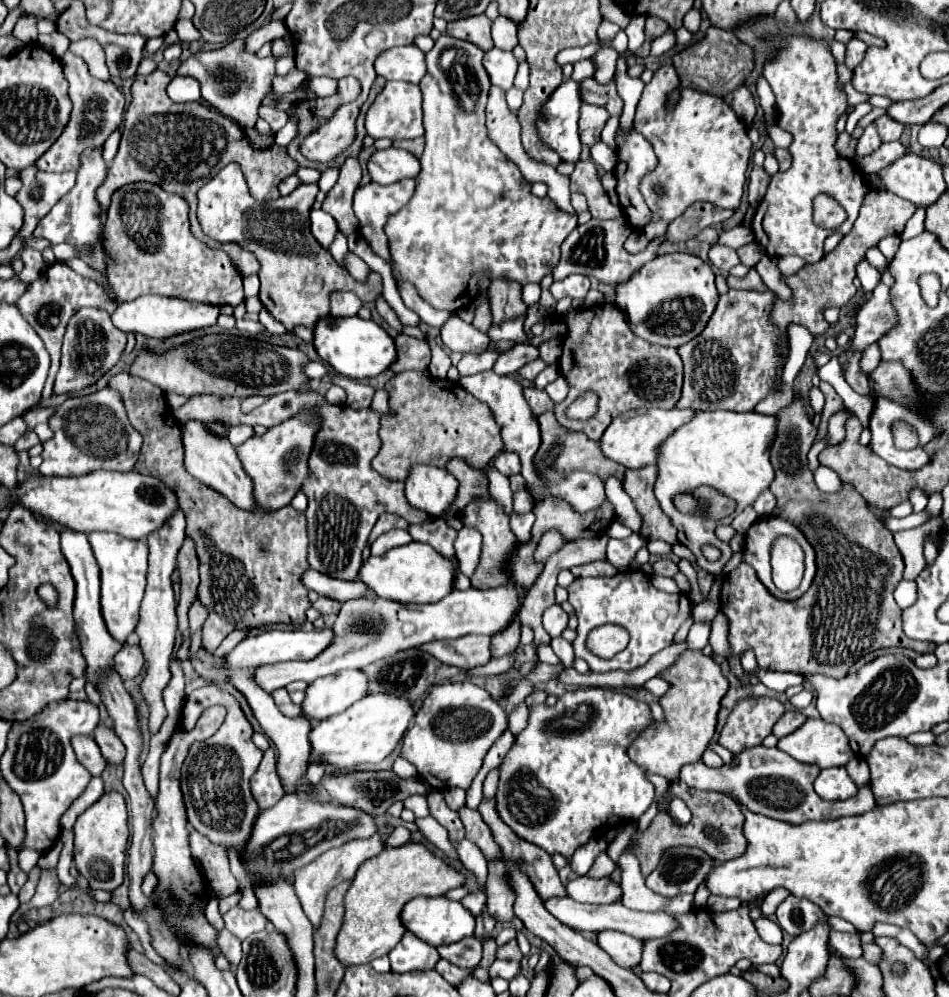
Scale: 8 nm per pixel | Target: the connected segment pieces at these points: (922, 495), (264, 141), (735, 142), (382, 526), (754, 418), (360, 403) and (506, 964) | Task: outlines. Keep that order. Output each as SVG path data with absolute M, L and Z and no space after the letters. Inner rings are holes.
M917 487L913 491L909 491L909 501L913 505L913 509L915 509L914 513L923 511L927 507L927 499L929 499L929 495L925 491L917 489Z
M249 129L247 137L253 143L253 147L271 147L273 145L273 135L263 135L263 133L259 135L255 129Z
M673 65L659 67L651 83L645 85L635 113L635 129L653 145L659 159L655 171L645 175L639 183L647 207L653 211L653 219L643 231L647 239L663 235L667 225L695 201L709 201L723 209L737 209L743 197L745 171L749 167L753 145L747 137L747 125L721 97L701 93L691 87L685 87L677 107L667 111L667 93L679 87L679 83L681 81ZM653 185L661 185L665 193L657 197L651 189Z
M385 513L385 515L381 515L381 519L377 521L377 525L375 525L375 529L371 531L371 541L375 541L379 535L383 535L383 533L387 533L389 529L407 529L409 527L409 523L405 521L405 519L401 519L399 515L389 515L389 513Z
M699 411L693 415L693 419L685 425L681 425L677 431L673 431L673 435L669 435L665 439L665 443L661 445L659 453L657 453L657 467L659 467L659 475L657 475L657 481L655 481L655 497L659 499L661 503L661 509L671 517L673 525L677 527L679 531L679 543L687 545L691 549L691 553L695 555L697 559L697 565L701 569L705 569L709 575L713 575L713 579L723 579L725 575L725 565L727 561L731 559L733 551L729 547L729 543L723 543L717 535L715 535L715 529L719 525L731 525L731 521L747 507L747 505L753 505L755 499L759 497L759 493L763 489L767 489L775 477L773 473L773 467L771 467L771 461L769 461L769 445L773 443L775 439L775 419L769 417L769 415L759 415L759 413L733 413L733 411ZM699 485L709 485L717 491L723 491L723 495L731 497L737 507L731 515L723 517L723 519L711 519L707 517L705 513L681 513L675 509L673 505L673 495L675 493L683 493L683 491L691 491ZM703 545L715 545L721 549L721 559L715 561L715 563L709 563L703 553L701 553L701 547Z
M337 377L337 379L331 379L331 381L335 385L341 385L347 391L347 405L349 407L353 407L353 409L371 407L371 401L373 401L373 395L375 395L375 389L371 385L357 383L357 381L351 381L351 379L345 379L345 377Z
M493 961L493 965L489 967L489 977L503 977L507 981L511 981L517 973L521 971L521 965L517 961Z

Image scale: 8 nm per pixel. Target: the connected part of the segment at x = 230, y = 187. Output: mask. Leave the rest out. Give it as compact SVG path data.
M237 163L223 167L209 183L205 183L197 197L197 217L203 233L219 243L237 243L245 247L261 263L259 299L273 317L283 325L313 327L315 319L329 315L329 297L335 291L353 291L363 301L374 301L382 292L381 275L371 271L365 281L357 281L341 267L333 255L323 249L309 231L309 209L317 195L317 183L301 183L291 195L277 201L257 203L245 185L245 177Z

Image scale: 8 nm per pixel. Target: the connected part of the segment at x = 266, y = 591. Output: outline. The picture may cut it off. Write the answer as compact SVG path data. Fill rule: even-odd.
M127 371L111 377L109 387L117 389L123 395L129 421L143 435L143 449L135 463L135 471L163 479L163 483L171 491L175 491L179 505L187 517L187 535L195 541L197 555L199 555L199 571L201 571L199 599L209 609L207 621L203 625L203 635L229 635L235 629L257 629L257 627L273 625L273 623L303 625L305 611L311 607L307 599L307 589L299 581L301 573L309 569L305 513L295 511L291 505L275 511L273 515L261 515L261 513L253 515L253 511L241 511L239 507L233 507L229 499L205 487L203 483L199 483L195 477L191 477L185 471L181 429L177 419L171 415L171 409L165 401L165 393L159 387L155 387L153 383L141 377L133 377Z

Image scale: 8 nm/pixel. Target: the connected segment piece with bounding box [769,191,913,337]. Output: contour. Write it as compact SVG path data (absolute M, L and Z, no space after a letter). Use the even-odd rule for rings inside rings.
M869 191L869 195L865 195L865 203L861 205L861 213L853 225L853 231L849 235L845 235L833 251L825 253L825 257L821 261L817 261L813 265L807 263L791 277L783 277L783 281L793 291L793 295L787 301L783 301L775 295L773 311L769 313L769 323L773 323L773 327L777 327L781 331L781 335L785 335L785 337L787 337L787 331L791 325L801 325L801 327L809 329L809 333L813 337L823 335L829 329L829 323L823 319L823 311L827 307L847 305L857 293L857 289L853 285L855 263L861 261L865 257L865 251L869 247L877 245L883 237L893 235L893 233L901 235L903 227L911 215L913 215L913 203L893 195L889 191Z

